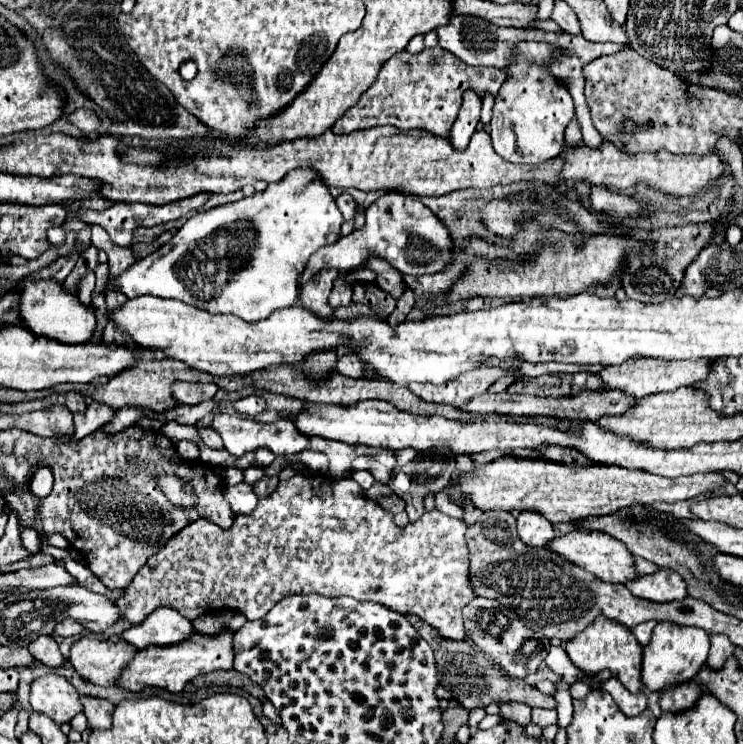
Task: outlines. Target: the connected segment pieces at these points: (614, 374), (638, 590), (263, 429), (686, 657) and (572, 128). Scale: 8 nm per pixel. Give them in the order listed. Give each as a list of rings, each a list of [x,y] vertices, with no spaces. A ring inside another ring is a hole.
[[[640,358],[640,360],[626,360],[618,366],[606,366],[600,372],[600,378],[608,384],[610,390],[622,388],[628,394],[634,394],[636,398],[644,398],[646,394],[658,394],[658,392],[670,392],[680,386],[692,386],[706,378],[710,372],[712,360],[658,360],[658,358]]]
[[[658,570],[656,574],[642,576],[638,580],[628,582],[626,588],[636,598],[658,602],[658,604],[682,600],[688,596],[684,580],[678,574],[674,574],[674,570]]]
[[[222,414],[214,420],[212,428],[222,436],[224,440],[224,448],[230,452],[230,456],[234,458],[242,458],[246,452],[256,452],[258,448],[268,448],[270,452],[274,452],[274,456],[288,456],[288,454],[298,454],[302,450],[308,450],[310,444],[308,440],[298,434],[298,430],[294,428],[294,424],[290,420],[276,420],[276,422],[256,422],[250,418],[240,418],[240,416],[228,416]]]
[[[660,622],[652,634],[648,646],[644,646],[644,662],[642,662],[642,684],[652,690],[664,690],[666,686],[674,686],[674,682],[692,680],[702,664],[706,662],[710,648],[710,636],[696,626],[678,626]]]
[[[572,118],[570,126],[566,126],[566,144],[564,148],[574,148],[574,146],[582,146],[582,132],[580,132],[580,122],[576,118]]]

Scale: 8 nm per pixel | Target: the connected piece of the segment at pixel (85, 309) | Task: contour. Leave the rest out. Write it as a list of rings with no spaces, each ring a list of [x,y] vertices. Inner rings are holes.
[[[18,280],[16,282],[20,304],[18,304],[18,314],[22,320],[22,326],[26,326],[32,334],[66,342],[66,344],[80,344],[80,342],[90,342],[94,332],[96,332],[96,316],[90,306],[82,306],[78,302],[78,294],[66,290],[60,282],[56,280]]]

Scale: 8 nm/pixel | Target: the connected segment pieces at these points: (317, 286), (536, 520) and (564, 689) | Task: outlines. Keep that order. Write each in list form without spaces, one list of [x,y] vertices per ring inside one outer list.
[[[322,270],[322,274],[310,278],[310,282],[302,286],[300,304],[322,318],[332,318],[334,310],[328,306],[328,296],[334,286],[334,278],[338,278],[338,274],[340,274],[338,270]]]
[[[522,512],[518,516],[518,536],[526,546],[542,548],[554,538],[554,526],[538,512]]]
[[[558,686],[556,700],[558,700],[558,708],[556,708],[558,722],[556,722],[556,726],[566,728],[572,722],[572,696],[568,692],[568,686]]]

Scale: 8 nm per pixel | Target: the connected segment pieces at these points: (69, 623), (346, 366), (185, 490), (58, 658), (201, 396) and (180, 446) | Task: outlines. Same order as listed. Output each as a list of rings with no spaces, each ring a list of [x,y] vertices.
[[[66,618],[64,622],[60,622],[56,628],[54,628],[56,634],[60,636],[76,636],[76,634],[82,634],[84,632],[84,626],[72,618]]]
[[[352,354],[340,356],[340,358],[338,358],[338,364],[336,364],[336,370],[338,370],[340,374],[344,374],[344,376],[350,376],[350,378],[360,378],[360,376],[364,376],[364,366],[362,366],[362,362],[360,362],[356,356],[352,356]]]
[[[154,474],[158,478],[158,486],[162,486],[162,492],[172,505],[183,509],[198,505],[198,499],[188,482],[182,482],[182,478],[174,478],[174,474]]]
[[[40,636],[36,642],[32,642],[28,646],[30,654],[44,666],[50,666],[50,668],[60,668],[66,664],[64,656],[60,654],[58,650],[58,644],[52,636]]]
[[[174,382],[172,384],[174,396],[180,404],[186,406],[196,406],[204,400],[212,400],[214,394],[218,392],[216,384],[190,384],[190,382]]]
[[[182,440],[175,444],[177,452],[180,454],[185,461],[198,460],[200,456],[200,449],[196,442]]]

